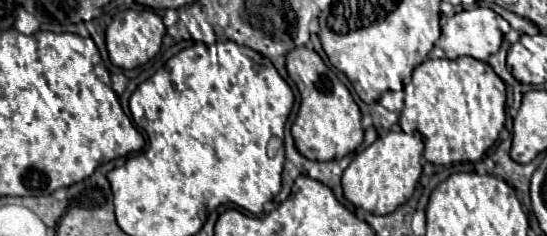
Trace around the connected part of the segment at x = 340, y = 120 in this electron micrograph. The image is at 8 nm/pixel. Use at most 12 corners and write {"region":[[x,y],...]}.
{"region":[[314,50],[288,52],[302,98],[292,136],[308,160],[364,140],[350,90]]}

